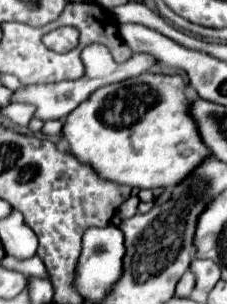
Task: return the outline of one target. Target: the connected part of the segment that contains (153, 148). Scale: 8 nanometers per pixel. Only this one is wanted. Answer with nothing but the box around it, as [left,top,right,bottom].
[63,74,211,188]

